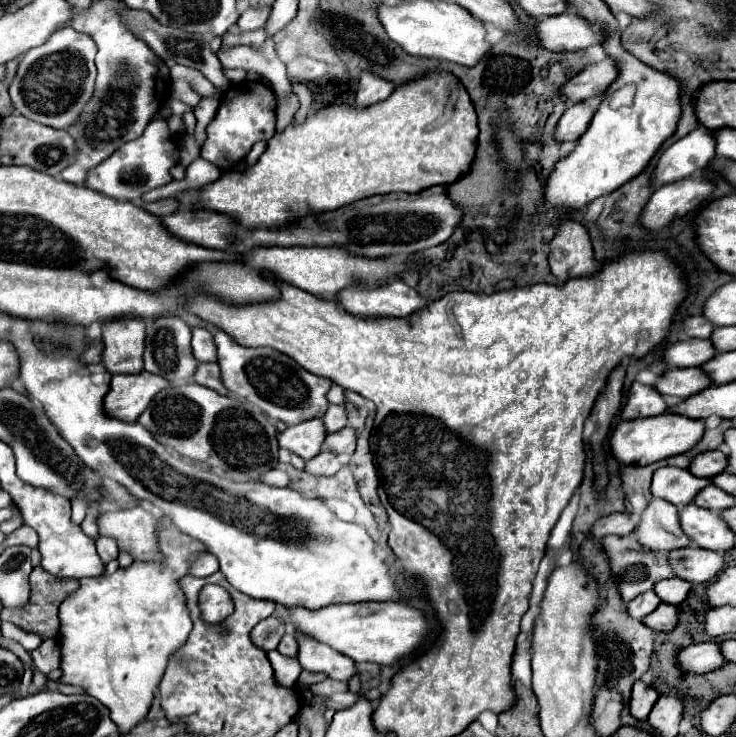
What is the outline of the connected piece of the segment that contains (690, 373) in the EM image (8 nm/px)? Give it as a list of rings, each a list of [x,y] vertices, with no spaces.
[[[671,368],[659,378],[655,388],[661,394],[689,398],[709,386],[713,386],[713,380],[701,368]]]

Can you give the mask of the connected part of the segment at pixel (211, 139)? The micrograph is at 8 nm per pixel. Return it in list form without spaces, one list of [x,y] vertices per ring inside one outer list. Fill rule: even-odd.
[[[237,82],[231,84],[223,96],[215,118],[207,126],[207,140],[201,148],[201,156],[217,164],[223,172],[229,172],[231,166],[241,162],[251,146],[259,140],[269,140],[275,134],[275,108],[277,96],[263,82]]]

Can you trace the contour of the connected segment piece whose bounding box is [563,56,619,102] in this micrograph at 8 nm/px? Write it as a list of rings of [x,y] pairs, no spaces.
[[[607,56],[603,62],[591,64],[583,72],[573,76],[563,86],[563,96],[569,102],[581,102],[595,96],[603,96],[617,76],[619,76],[619,64]]]

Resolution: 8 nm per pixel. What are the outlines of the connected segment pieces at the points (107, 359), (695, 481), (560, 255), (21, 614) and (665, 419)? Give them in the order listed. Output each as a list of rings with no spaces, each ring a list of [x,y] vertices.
[[[113,320],[103,326],[103,356],[101,362],[109,374],[139,374],[143,372],[145,322]]]
[[[665,466],[653,474],[651,492],[653,496],[663,498],[675,506],[685,506],[685,504],[691,504],[693,498],[709,484],[711,480],[697,478],[689,470]]]
[[[565,220],[559,224],[549,244],[549,266],[559,282],[595,272],[591,238],[581,222]]]
[[[41,566],[33,568],[31,600],[27,602],[27,608],[13,612],[11,620],[23,620],[23,624],[29,624],[29,632],[39,634],[43,640],[55,638],[59,630],[57,608],[77,586],[79,582],[75,578],[55,578]]]
[[[663,412],[659,416],[619,422],[619,426],[613,430],[611,436],[611,452],[621,464],[647,466],[691,450],[703,438],[703,434],[705,434],[705,420],[691,420],[681,414]]]

